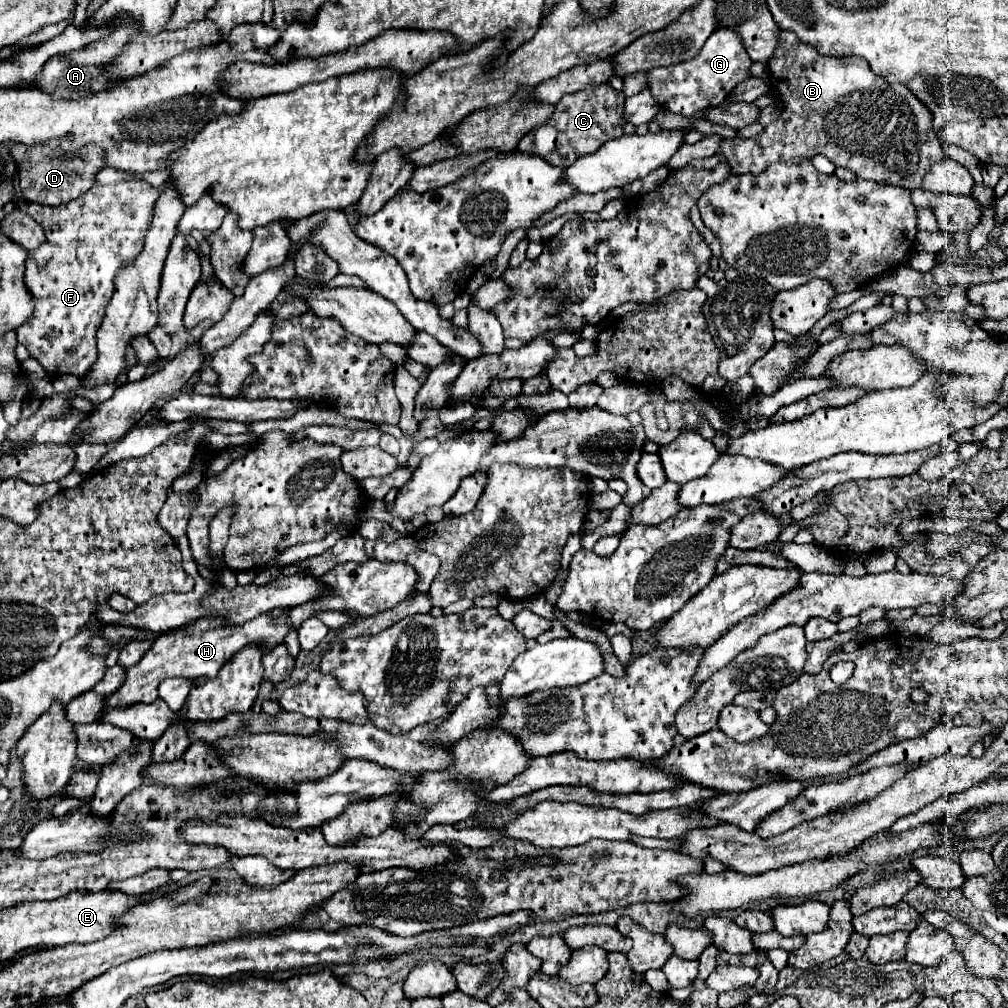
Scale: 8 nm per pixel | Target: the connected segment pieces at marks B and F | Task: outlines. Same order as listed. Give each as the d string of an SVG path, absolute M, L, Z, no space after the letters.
M790 30L778 34L778 46L768 60L770 86L784 104L778 120L768 124L764 132L756 138L724 138L720 142L718 154L730 166L732 174L760 174L774 162L802 162L816 154L824 154L836 166L850 168L858 178L890 182L896 186L906 186L908 190L920 188L920 182L930 168L930 164L944 158L944 148L940 136L932 130L930 110L902 84L890 84L886 78L874 74L862 58L846 58L846 62L830 56L820 56L810 44L800 42Z
M128 180L114 186L96 186L78 202L60 206L42 206L28 200L16 202L46 234L40 248L30 250L26 258L24 280L34 296L36 312L16 334L30 356L44 366L50 380L58 378L58 374L82 378L94 364L96 332L112 298L116 272L142 252L158 196L158 188L148 182Z

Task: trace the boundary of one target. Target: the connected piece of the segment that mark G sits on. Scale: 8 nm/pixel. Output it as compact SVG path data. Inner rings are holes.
M716 30L710 34L710 38L706 40L706 44L698 52L698 56L694 56L694 60L674 64L674 70L672 68L654 68L648 74L650 92L660 102L662 108L666 108L674 114L692 116L706 108L720 106L728 98L728 94L734 90L734 86L748 78L750 66L752 66L752 62L750 62L750 58L746 58L746 50L742 50L742 42L738 42L738 34L734 34L734 30Z

